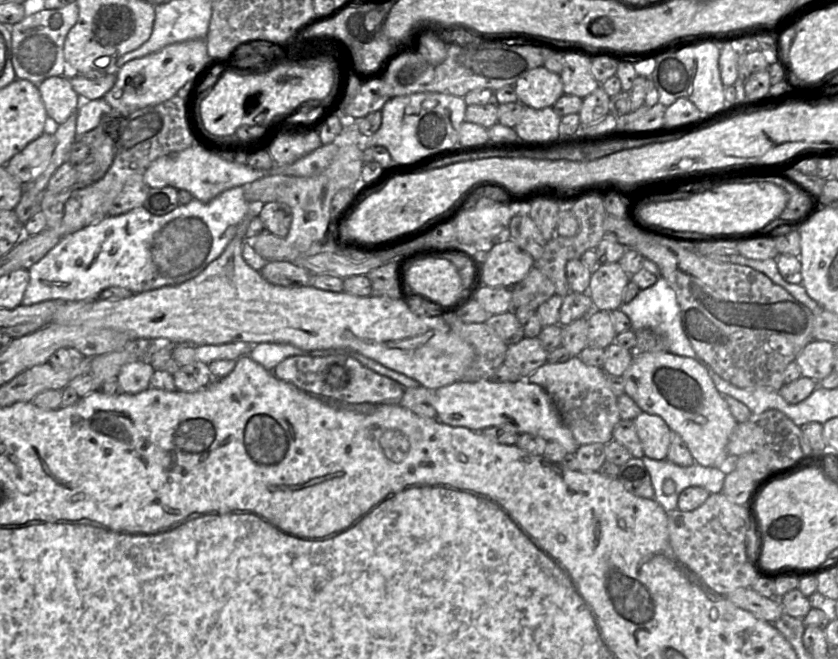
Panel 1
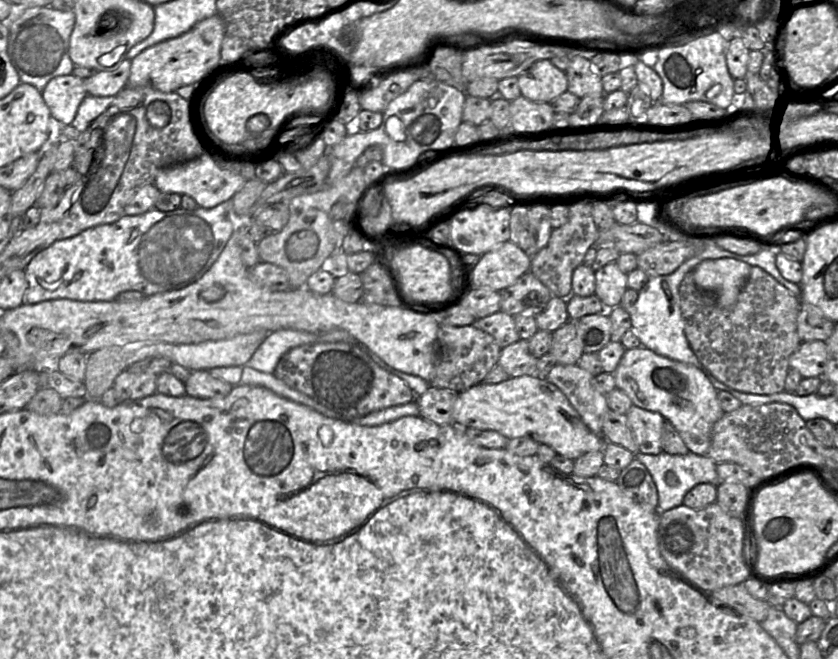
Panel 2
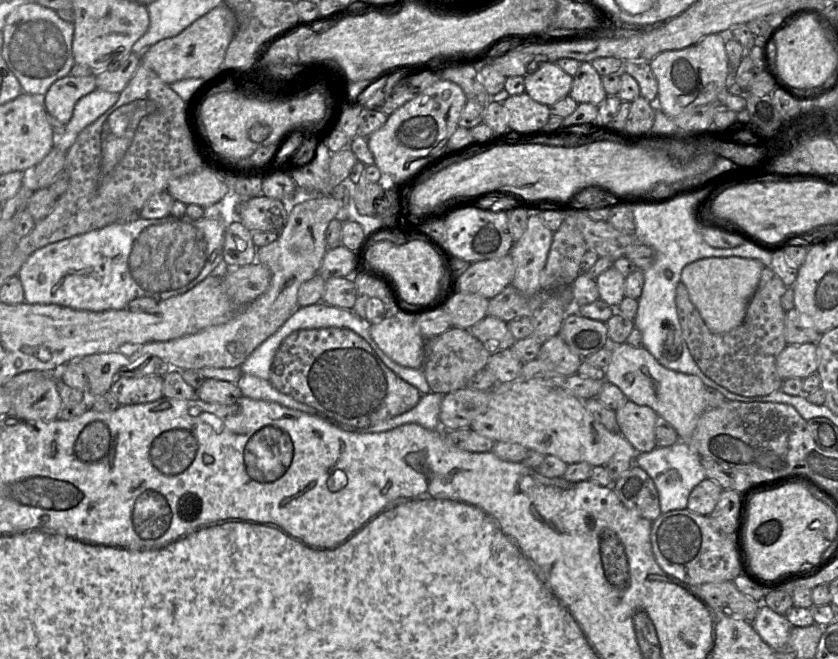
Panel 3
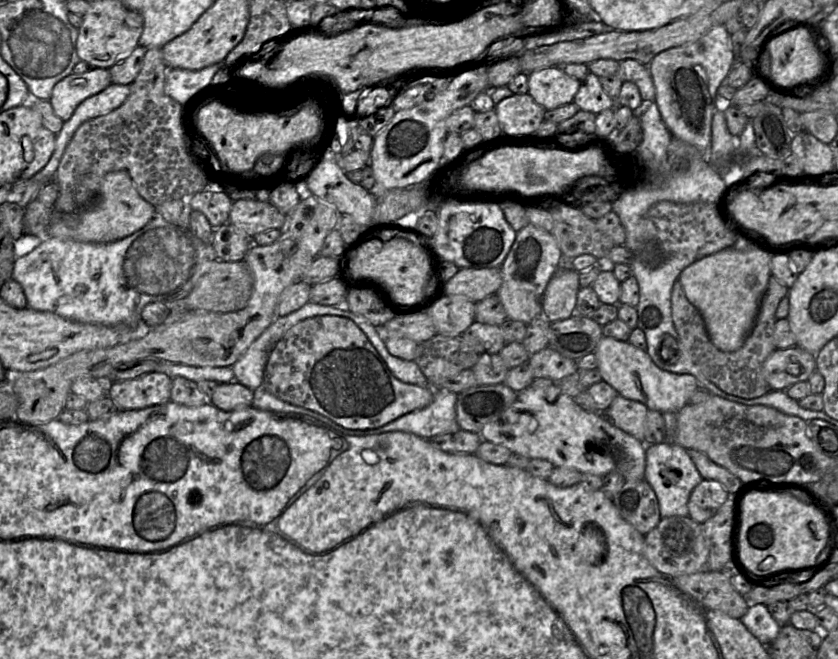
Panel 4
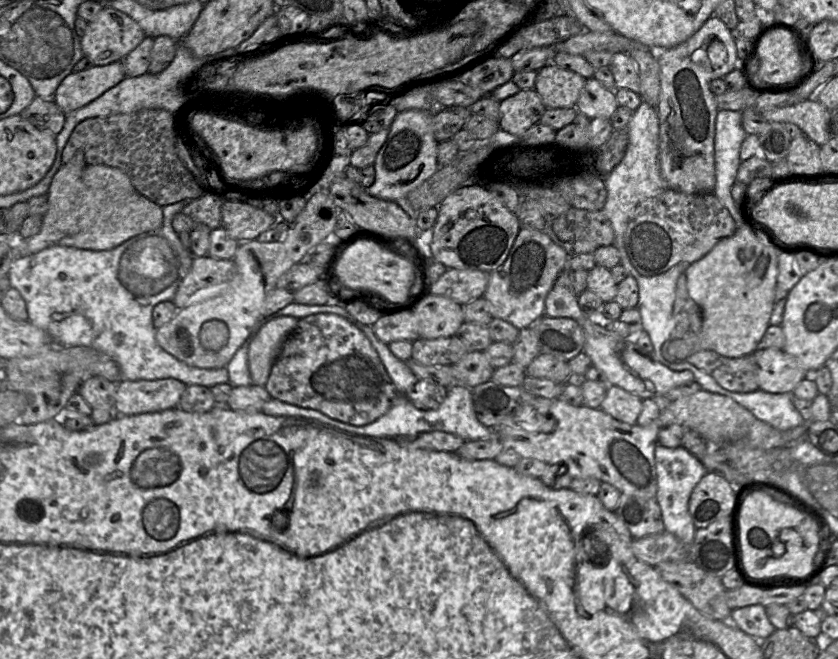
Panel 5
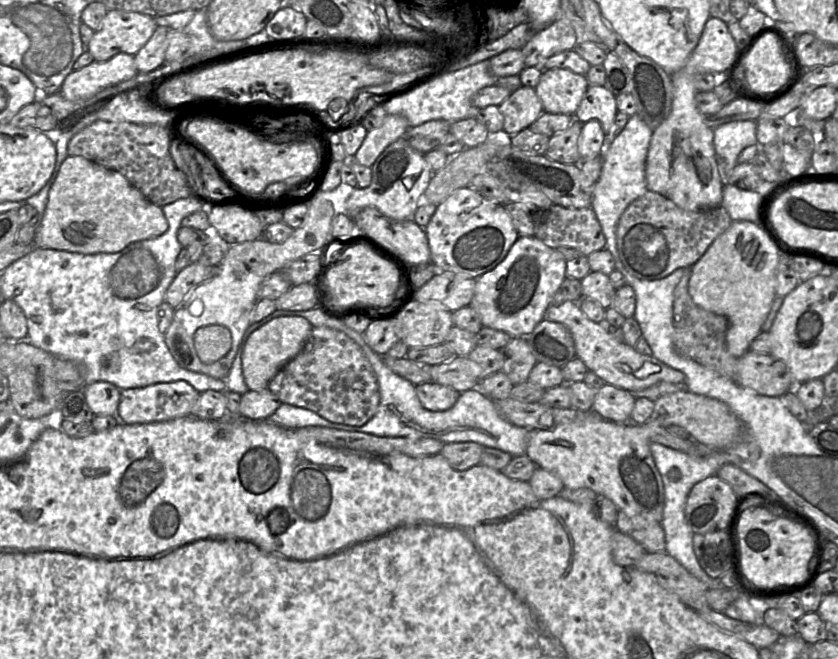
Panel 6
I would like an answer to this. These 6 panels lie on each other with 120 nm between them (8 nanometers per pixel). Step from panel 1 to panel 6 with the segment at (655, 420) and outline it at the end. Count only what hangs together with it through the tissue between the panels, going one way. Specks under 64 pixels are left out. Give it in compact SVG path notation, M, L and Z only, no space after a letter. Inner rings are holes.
M605 383L605 385L600 388L595 395L592 411L605 420L616 423L631 423L630 415L634 408L635 401L636 399L629 391Z

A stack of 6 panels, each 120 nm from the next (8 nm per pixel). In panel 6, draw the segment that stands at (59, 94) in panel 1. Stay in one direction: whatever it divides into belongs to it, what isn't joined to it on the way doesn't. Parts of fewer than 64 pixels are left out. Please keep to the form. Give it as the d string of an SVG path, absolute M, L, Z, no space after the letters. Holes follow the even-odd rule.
M119 53L107 61L93 61L80 70L73 70L59 92L69 101L88 99L107 87L133 78L137 73L134 56Z

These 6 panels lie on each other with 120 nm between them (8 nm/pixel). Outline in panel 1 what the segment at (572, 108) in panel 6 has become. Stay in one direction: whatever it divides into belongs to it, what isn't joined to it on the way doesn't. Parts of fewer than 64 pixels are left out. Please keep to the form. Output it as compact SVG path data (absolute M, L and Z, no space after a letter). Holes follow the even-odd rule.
M544 66L528 71L516 81L514 88L518 101L533 109L552 107L564 94L560 74Z

